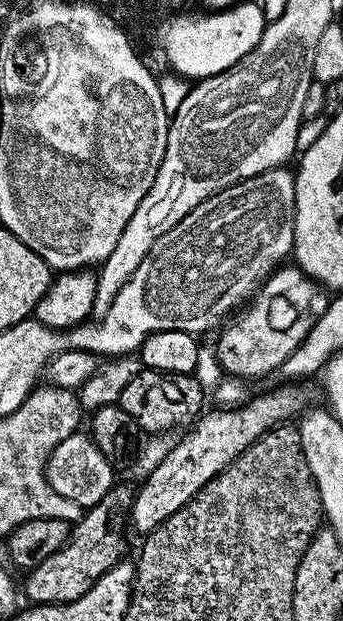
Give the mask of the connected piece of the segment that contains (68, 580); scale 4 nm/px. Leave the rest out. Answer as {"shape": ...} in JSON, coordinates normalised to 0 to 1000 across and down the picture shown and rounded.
{"shape":[[[248,831],[210,845],[204,866],[152,895],[93,913],[67,939],[70,961],[99,974],[207,971],[259,953],[259,947],[324,913],[362,900],[356,866],[324,844],[262,841]]]}

